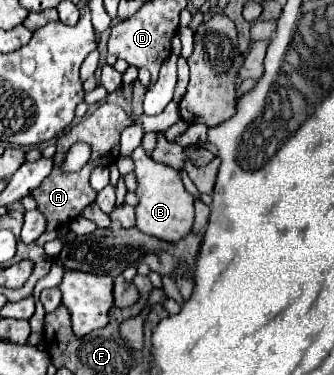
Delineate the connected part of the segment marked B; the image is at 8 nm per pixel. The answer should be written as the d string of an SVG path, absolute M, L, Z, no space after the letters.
M136 148L132 152L132 160L134 160L134 174L136 174L136 196L138 196L138 204L136 204L136 228L144 234L156 236L160 240L166 240L170 244L180 242L182 238L188 236L192 222L194 222L194 198L192 194L188 194L184 190L182 178L178 174L178 170L154 162L152 158L146 156L146 152L142 148Z

